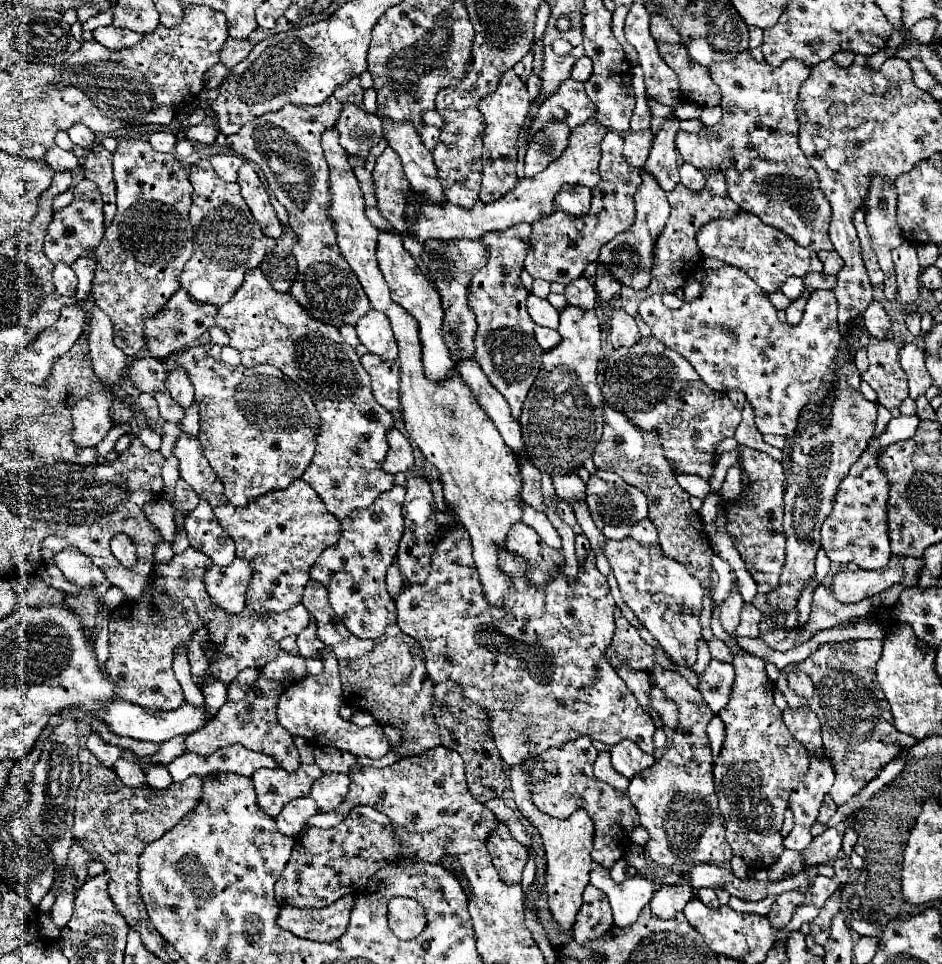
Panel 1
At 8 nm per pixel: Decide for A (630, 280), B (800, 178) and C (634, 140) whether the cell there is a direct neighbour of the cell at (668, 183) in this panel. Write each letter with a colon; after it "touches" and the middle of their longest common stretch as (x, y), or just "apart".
A: touches (655, 179)
B: touches (675, 144)
C: touches (650, 150)

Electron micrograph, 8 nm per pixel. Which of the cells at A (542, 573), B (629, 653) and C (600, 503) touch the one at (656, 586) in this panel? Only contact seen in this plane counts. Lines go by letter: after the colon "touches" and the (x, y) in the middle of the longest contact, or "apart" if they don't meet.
A: apart
B: touches (666, 654)
C: touches (618, 539)

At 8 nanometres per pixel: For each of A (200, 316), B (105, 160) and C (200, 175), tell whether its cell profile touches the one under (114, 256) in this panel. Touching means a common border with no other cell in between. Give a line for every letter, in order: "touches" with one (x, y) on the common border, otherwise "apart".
A: touches (152, 315)
B: touches (114, 190)
C: touches (192, 232)

